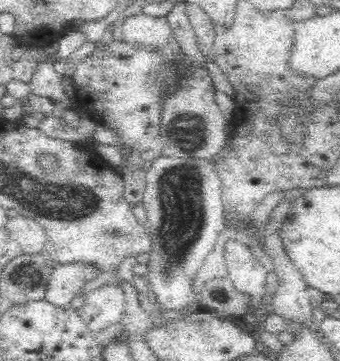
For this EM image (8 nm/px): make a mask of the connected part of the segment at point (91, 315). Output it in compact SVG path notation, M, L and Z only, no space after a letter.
M111 281L86 294L84 305L76 311L90 332L120 322L126 306L122 289L116 281Z

